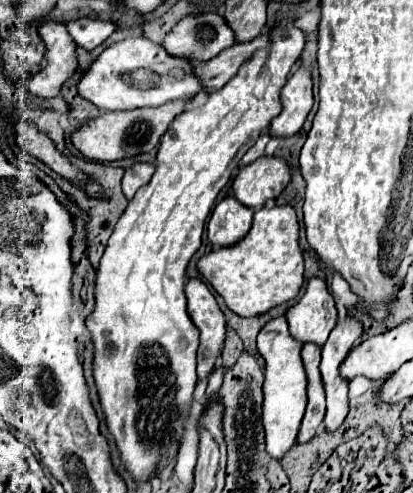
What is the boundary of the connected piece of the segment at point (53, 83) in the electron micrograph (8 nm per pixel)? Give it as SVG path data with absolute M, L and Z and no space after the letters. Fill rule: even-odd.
M45 21L39 25L39 35L47 47L45 65L39 73L19 81L19 87L41 99L49 99L57 97L61 85L75 73L77 53L63 23Z

